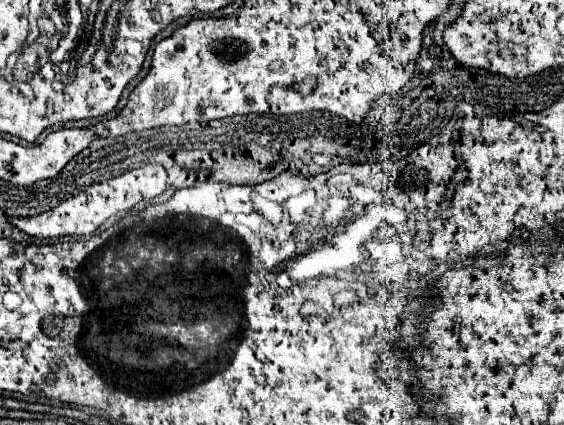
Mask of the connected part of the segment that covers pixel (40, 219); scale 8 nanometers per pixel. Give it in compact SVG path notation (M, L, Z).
M144 165L110 181L92 185L52 211L34 217L8 217L8 223L26 235L44 237L44 239L64 237L64 235L92 235L104 221L116 217L118 213L134 209L138 203L146 203L158 197L162 191L166 191L166 185L168 185L168 175L162 165Z

